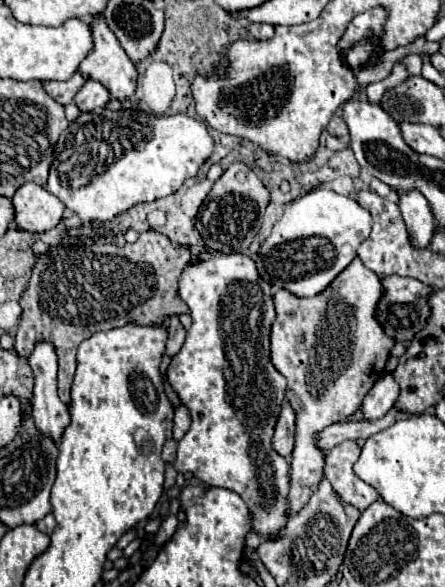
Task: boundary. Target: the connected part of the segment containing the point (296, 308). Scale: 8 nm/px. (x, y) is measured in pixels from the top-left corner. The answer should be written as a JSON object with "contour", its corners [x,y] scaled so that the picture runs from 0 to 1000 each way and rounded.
{"contour":[[[800,438],[769,465],[755,468],[728,499],[706,506],[665,506],[647,492],[629,492],[616,503],[620,520],[620,547],[611,554],[611,618],[616,625],[647,646],[643,676],[661,687],[665,697],[665,758],[656,768],[656,799],[652,799],[652,874],[670,874],[715,833],[728,816],[728,768],[715,765],[715,738],[760,717],[782,714],[813,693],[818,673],[836,663],[836,656],[858,642],[863,622],[876,608],[876,595],[885,591],[885,578],[872,574],[858,554],[845,543],[845,523],[854,506],[863,503],[858,472],[840,462],[822,458],[818,448]]]}

